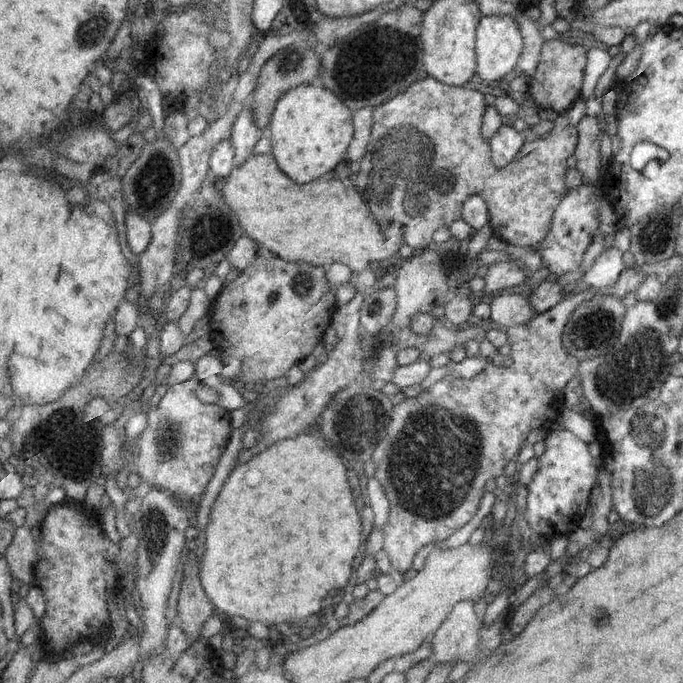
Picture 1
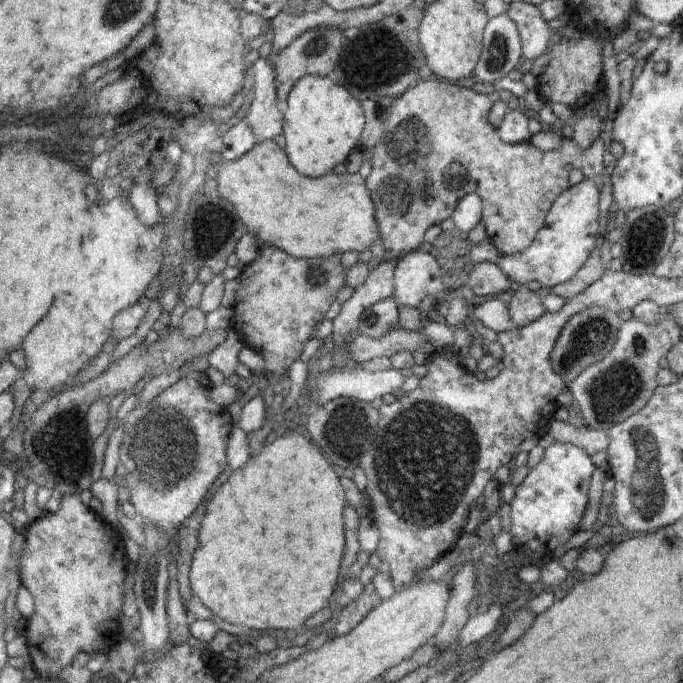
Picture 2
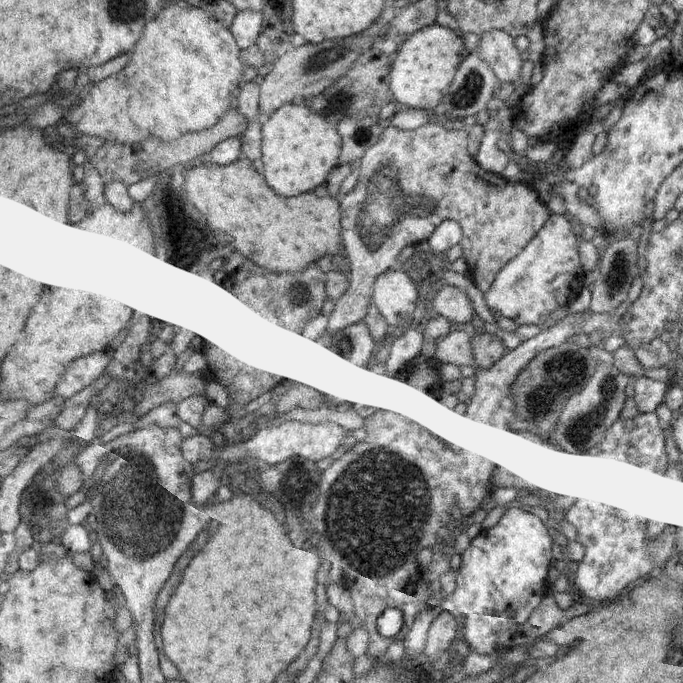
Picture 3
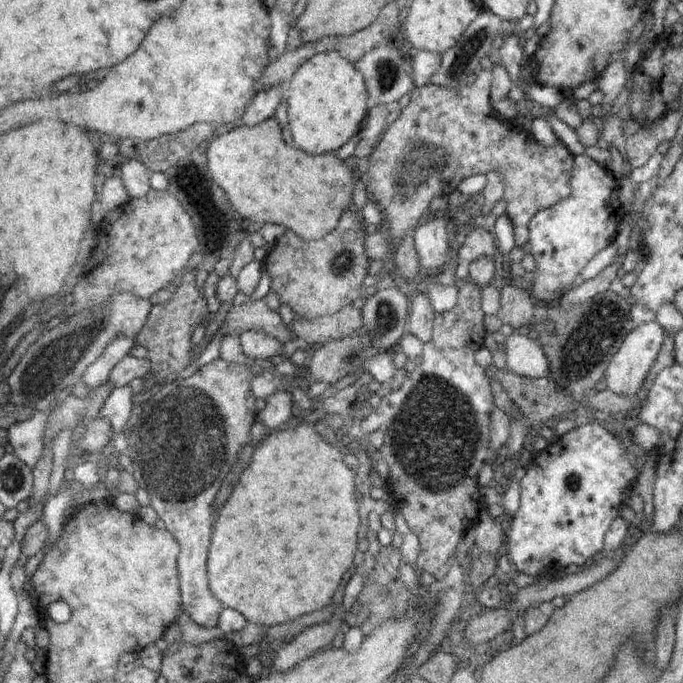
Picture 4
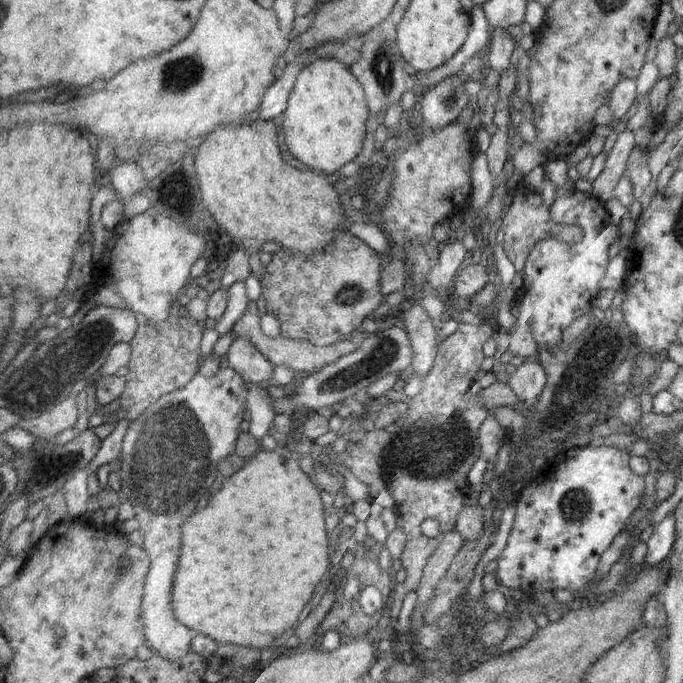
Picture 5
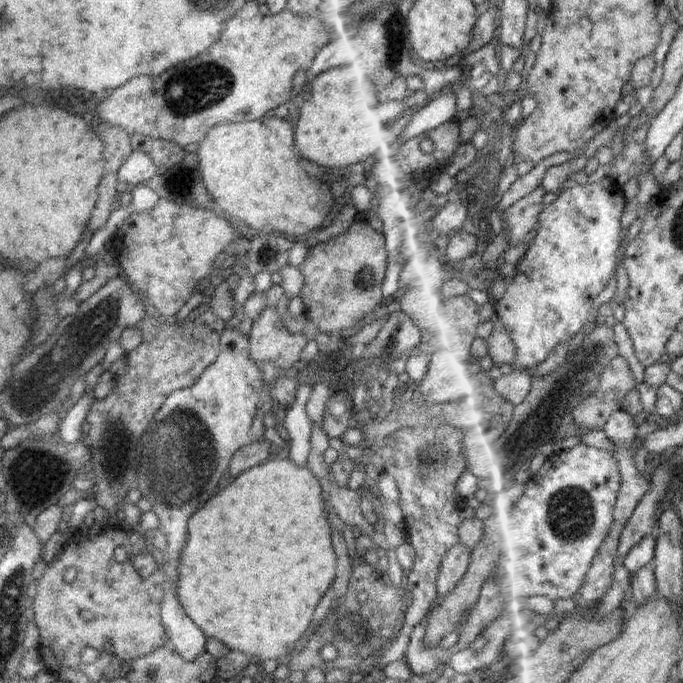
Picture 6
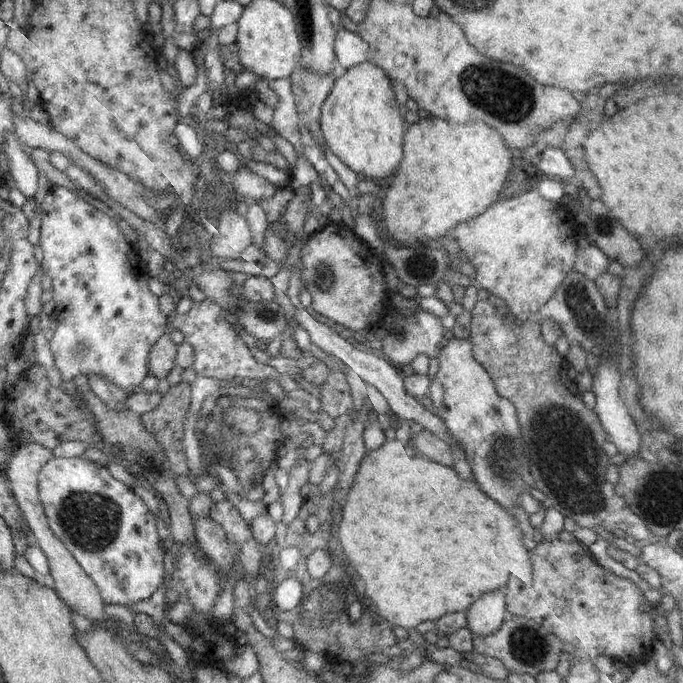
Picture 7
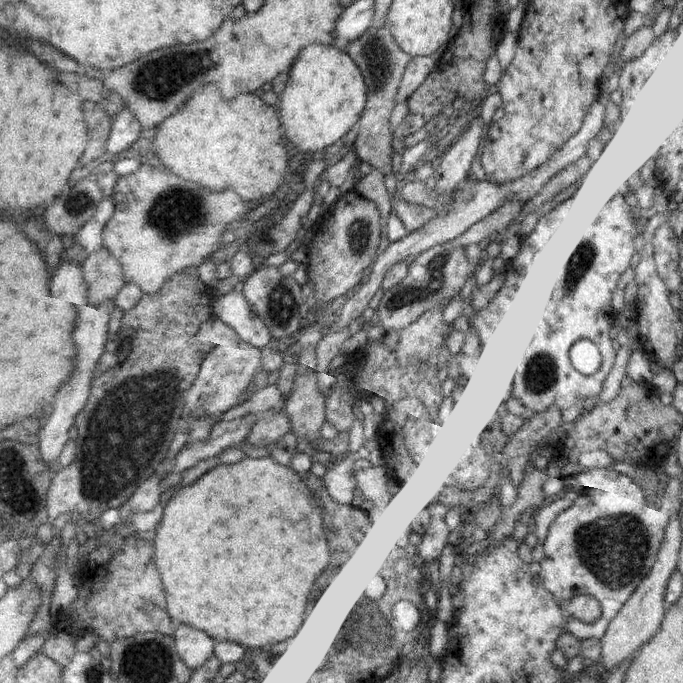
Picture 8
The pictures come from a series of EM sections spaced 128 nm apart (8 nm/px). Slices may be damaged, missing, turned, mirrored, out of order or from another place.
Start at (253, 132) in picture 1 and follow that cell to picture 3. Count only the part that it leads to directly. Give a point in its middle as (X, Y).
(249, 98)

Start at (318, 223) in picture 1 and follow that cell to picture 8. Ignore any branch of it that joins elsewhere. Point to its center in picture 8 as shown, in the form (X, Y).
(236, 144)

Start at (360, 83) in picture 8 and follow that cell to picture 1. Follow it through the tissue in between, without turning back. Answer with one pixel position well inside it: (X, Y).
(312, 131)

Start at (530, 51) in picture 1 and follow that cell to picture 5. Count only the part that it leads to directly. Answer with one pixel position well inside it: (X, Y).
(506, 10)

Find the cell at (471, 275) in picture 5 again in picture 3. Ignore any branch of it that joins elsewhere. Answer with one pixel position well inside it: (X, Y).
(451, 303)

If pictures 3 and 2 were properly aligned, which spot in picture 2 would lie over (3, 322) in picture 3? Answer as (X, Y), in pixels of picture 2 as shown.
(47, 270)

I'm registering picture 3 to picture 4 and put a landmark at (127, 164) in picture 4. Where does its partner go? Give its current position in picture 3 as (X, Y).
(107, 171)

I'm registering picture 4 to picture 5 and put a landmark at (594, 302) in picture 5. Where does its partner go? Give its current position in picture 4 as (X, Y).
(597, 282)

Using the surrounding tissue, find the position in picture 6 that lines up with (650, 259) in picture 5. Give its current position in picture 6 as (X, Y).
(652, 260)

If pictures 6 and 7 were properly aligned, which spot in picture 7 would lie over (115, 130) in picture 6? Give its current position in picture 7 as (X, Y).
(581, 131)

